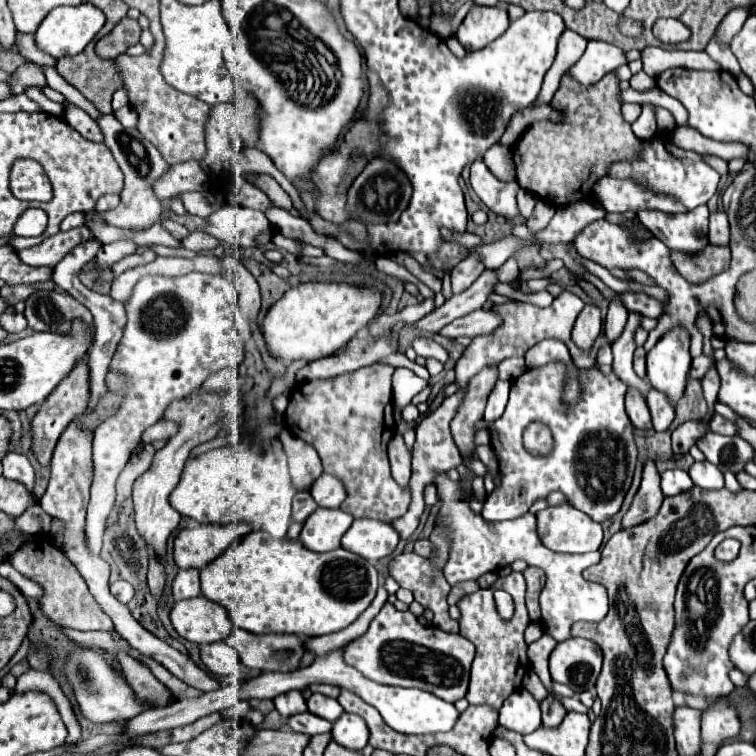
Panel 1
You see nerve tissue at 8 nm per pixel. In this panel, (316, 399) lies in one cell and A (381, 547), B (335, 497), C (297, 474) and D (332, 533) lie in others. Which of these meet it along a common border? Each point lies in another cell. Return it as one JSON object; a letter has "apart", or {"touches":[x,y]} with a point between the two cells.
{"A":{"touches":[374,518]},"B":{"touches":[341,484]},"C":{"touches":[308,445]},"D":{"touches":[348,513]}}

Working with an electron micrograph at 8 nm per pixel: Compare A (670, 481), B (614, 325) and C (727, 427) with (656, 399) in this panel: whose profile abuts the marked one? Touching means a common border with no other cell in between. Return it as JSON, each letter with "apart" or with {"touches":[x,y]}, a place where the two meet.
{"A":"apart","B":"apart","C":"apart"}

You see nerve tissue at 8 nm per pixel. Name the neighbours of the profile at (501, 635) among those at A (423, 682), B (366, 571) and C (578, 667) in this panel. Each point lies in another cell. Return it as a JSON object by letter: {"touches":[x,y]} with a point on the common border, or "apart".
{"A":{"touches":[472,660]},"B":"apart","C":"apart"}

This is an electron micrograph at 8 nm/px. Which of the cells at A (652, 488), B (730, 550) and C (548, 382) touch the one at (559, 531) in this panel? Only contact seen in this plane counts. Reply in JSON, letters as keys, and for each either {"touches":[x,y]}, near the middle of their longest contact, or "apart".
{"A":"apart","B":"apart","C":{"touches":[583,512]}}

